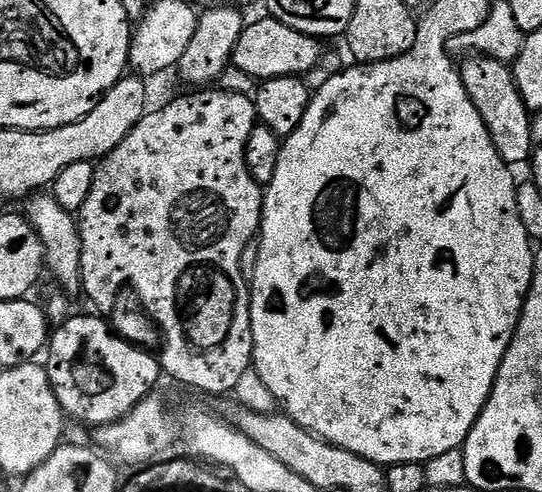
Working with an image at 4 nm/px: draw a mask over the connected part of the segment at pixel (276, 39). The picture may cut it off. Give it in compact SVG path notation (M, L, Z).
M271 17L256 19L247 24L238 37L238 45L234 45L231 66L251 79L263 81L274 77L308 77L308 74L320 63L321 40L312 35L298 33L298 29L290 29L290 25L282 25L282 21Z

